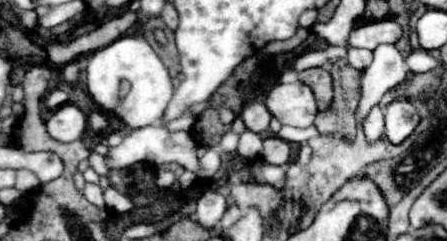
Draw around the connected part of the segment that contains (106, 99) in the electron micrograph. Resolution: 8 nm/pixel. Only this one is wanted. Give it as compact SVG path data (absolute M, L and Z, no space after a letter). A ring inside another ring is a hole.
M122 36L112 44L88 54L86 88L102 110L114 112L130 128L150 126L162 118L174 92L166 66L144 36ZM122 80L128 82L126 90L120 90Z

